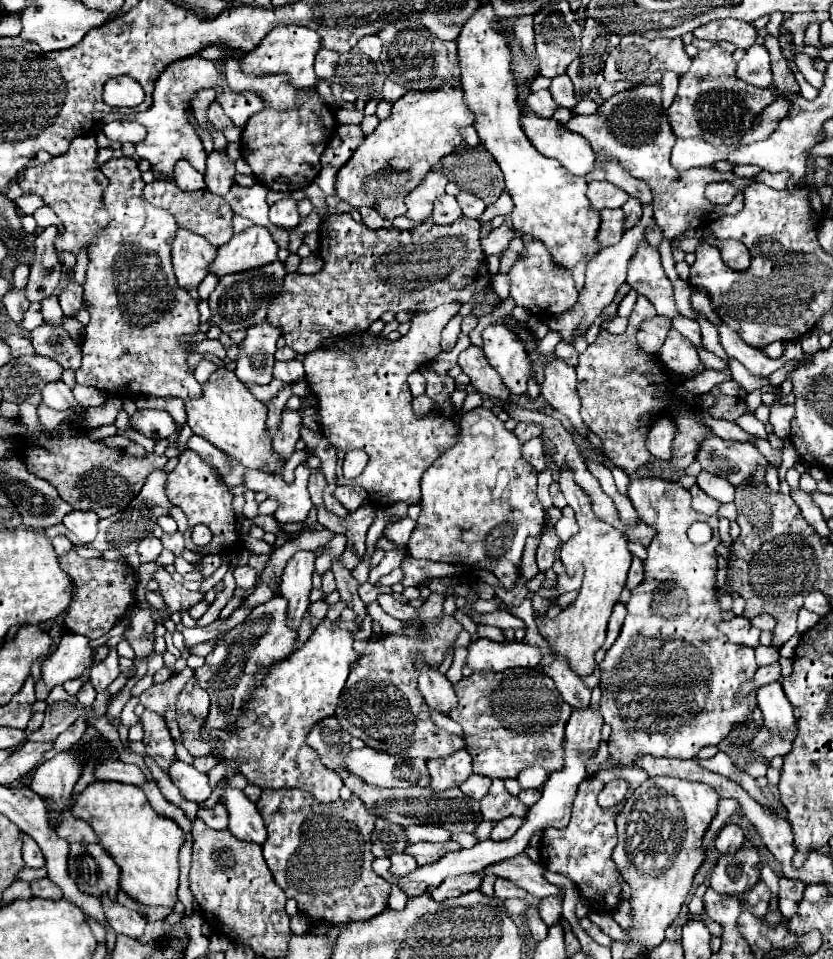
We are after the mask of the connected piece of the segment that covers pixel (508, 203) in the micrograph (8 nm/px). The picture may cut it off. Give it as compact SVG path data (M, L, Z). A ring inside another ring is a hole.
M503 191L501 197L497 199L497 203L495 203L493 207L487 207L487 209L485 209L485 213L479 217L479 221L489 221L489 219L493 219L495 215L509 215L511 211L513 211L513 201L511 201L511 197L507 195L507 191Z

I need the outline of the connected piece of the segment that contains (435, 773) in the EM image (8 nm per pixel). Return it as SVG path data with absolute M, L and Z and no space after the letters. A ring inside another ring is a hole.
M461 749L445 759L431 759L427 763L429 769L429 789L431 791L447 791L449 787L459 787L471 775L471 755Z

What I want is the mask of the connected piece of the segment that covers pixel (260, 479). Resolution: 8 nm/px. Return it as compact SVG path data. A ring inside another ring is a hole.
M303 463L297 465L293 483L285 483L281 475L267 475L257 469L245 469L245 487L251 491L261 491L267 497L275 497L279 503L277 507L279 521L303 523L313 507L307 491L309 475L311 471Z

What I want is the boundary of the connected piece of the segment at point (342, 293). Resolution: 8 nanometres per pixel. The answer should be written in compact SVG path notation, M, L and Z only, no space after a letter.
M349 213L331 215L321 223L319 229L319 251L323 259L323 269L313 275L289 273L283 281L283 291L277 295L275 303L269 305L267 321L281 327L283 337L291 349L297 353L309 353L317 349L323 341L343 335L367 331L373 321L377 321L385 311L431 311L443 303L467 303L475 299L477 293L489 289L489 269L487 259L479 245L479 221L461 217L453 225L437 225L427 219L413 229L369 229L351 219Z

